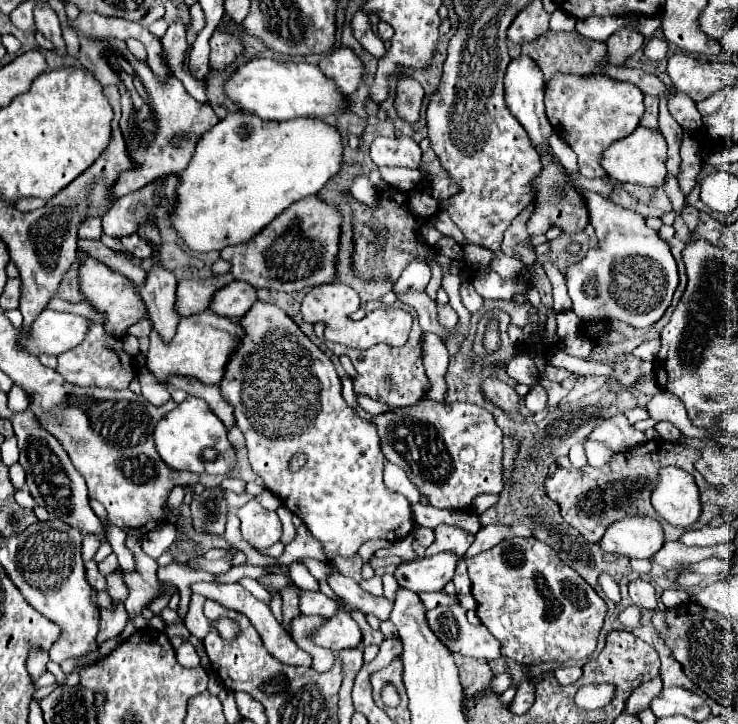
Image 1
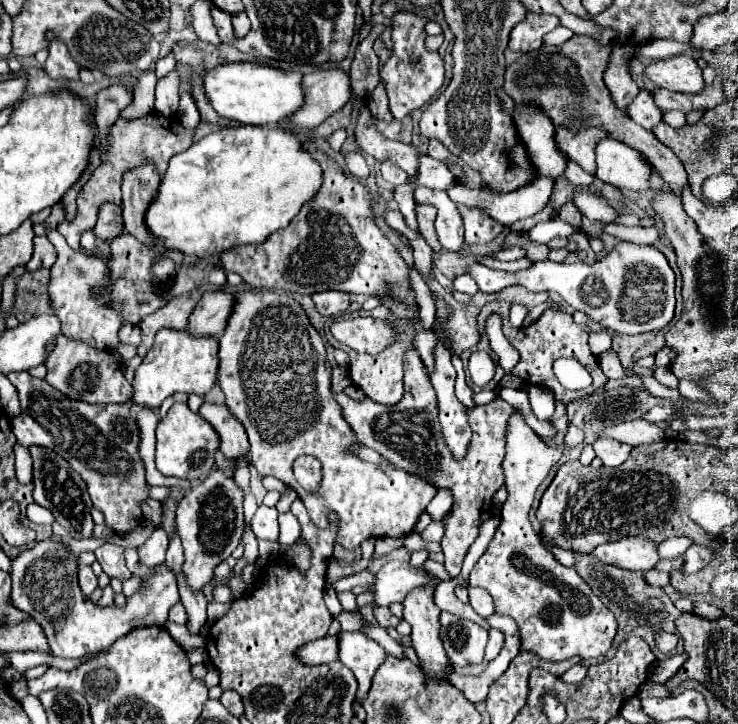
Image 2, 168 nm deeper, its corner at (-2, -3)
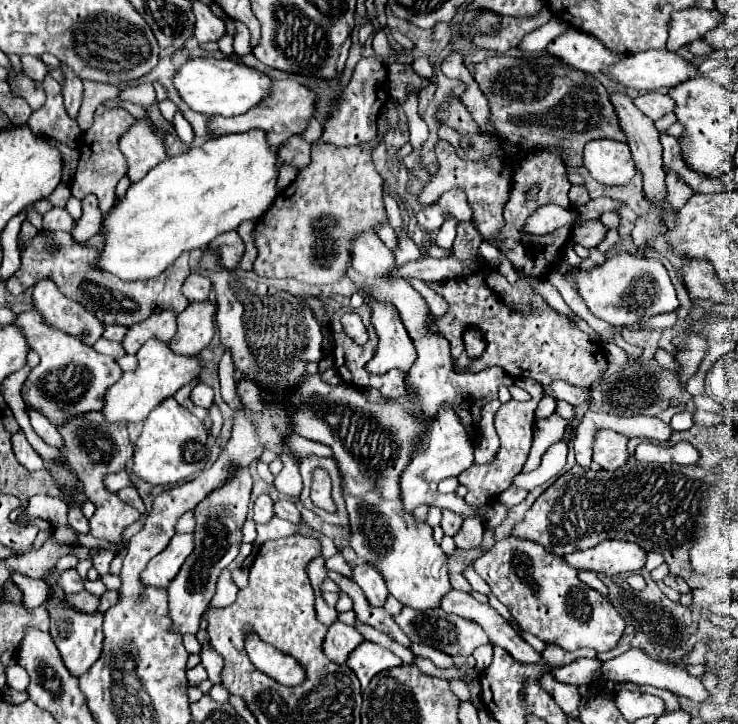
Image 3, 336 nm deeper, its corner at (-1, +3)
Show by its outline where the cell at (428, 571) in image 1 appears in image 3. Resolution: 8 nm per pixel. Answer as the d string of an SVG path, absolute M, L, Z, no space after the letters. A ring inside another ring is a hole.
M357 564L353 566L353 582L363 590L367 602L371 606L383 606L385 598L389 596L383 576L377 572L373 564Z

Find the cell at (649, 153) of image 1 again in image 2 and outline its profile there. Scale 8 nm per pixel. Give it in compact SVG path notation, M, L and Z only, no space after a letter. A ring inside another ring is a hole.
M606 138L598 144L596 166L598 166L596 176L602 182L612 184L620 190L634 190L634 192L654 190L654 192L658 192L658 190L666 188L660 174L656 174L652 170L652 166L648 166L648 162L644 162L642 154L636 154L636 150L632 150L632 146L622 146L614 138Z

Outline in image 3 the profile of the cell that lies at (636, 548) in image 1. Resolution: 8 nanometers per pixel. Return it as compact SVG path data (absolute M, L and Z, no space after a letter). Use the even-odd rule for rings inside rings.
M605 540L597 548L567 554L563 560L575 570L591 570L597 574L639 572L645 566L645 550L635 542Z

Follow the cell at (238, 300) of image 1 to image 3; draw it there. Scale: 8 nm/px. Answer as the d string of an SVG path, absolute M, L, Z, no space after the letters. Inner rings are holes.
M193 302L177 316L177 334L171 338L169 348L181 356L197 356L209 346L215 334L215 304Z

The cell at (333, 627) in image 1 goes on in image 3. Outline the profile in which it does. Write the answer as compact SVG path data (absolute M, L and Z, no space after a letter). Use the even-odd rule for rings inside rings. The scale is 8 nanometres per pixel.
M365 640L361 646L357 646L347 660L347 666L357 674L357 678L361 684L361 689L367 689L369 680L387 670L387 668L395 668L401 664L401 658L397 658L393 652Z

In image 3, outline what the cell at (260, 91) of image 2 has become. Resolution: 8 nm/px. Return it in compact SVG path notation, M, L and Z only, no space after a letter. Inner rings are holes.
M189 58L175 72L173 86L179 92L181 100L187 102L187 106L195 112L207 116L237 116L257 106L269 94L271 78L231 58Z

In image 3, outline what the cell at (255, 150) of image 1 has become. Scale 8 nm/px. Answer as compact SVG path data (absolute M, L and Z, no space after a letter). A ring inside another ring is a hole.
M249 130L243 134L225 134L215 140L207 140L201 148L193 146L187 152L165 158L149 174L131 184L123 198L119 198L111 212L103 218L103 248L95 260L95 266L115 274L121 280L147 280L167 270L175 258L193 248L205 248L213 238L223 232L235 230L245 220L259 220L275 202L279 168L275 164L277 152L267 144L261 130Z

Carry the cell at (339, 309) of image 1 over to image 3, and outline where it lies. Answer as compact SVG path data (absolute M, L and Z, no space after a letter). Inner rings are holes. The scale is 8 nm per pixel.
M345 314L341 324L343 324L343 330L347 332L347 336L351 336L357 344L363 344L367 340L367 330L357 314Z

